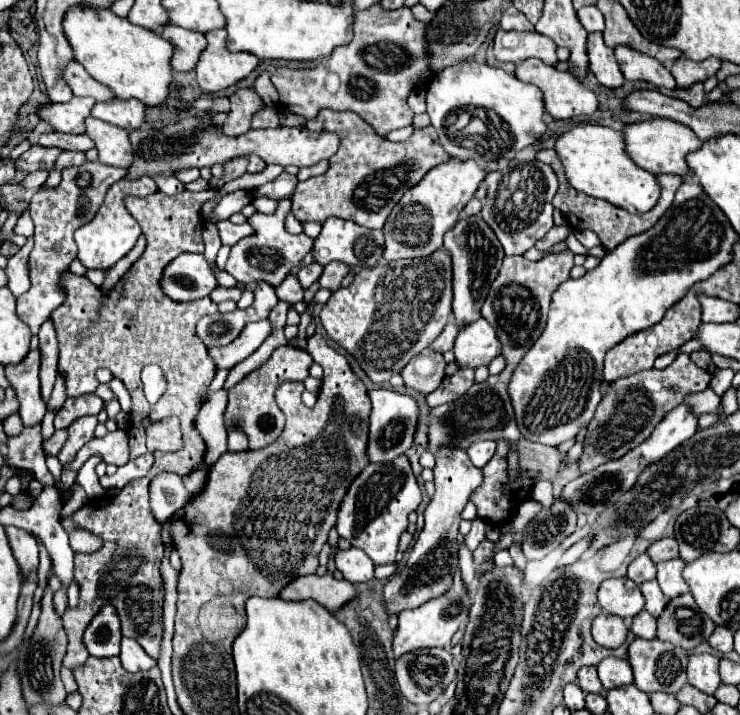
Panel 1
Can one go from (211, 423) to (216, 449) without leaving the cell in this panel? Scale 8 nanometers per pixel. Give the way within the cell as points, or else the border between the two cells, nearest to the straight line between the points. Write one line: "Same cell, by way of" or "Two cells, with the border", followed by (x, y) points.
Same cell, by way of (214, 436)

